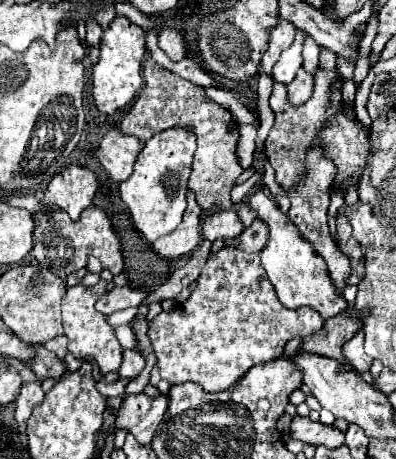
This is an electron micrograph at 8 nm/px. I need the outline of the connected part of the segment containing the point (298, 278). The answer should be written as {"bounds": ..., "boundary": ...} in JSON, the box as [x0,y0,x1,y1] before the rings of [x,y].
{"bounds":[247,190,347,320],"boundary":[[[257,190],[249,202],[247,208],[257,214],[259,220],[263,220],[269,226],[269,242],[261,250],[261,266],[265,268],[269,280],[273,282],[277,290],[277,298],[281,300],[283,306],[287,308],[299,308],[299,306],[309,306],[315,312],[319,312],[325,320],[341,314],[347,308],[347,302],[343,296],[335,292],[335,286],[331,284],[325,260],[319,258],[313,248],[301,238],[299,230],[291,220],[287,220],[287,214],[281,212],[279,204],[269,200],[263,190]]]}

